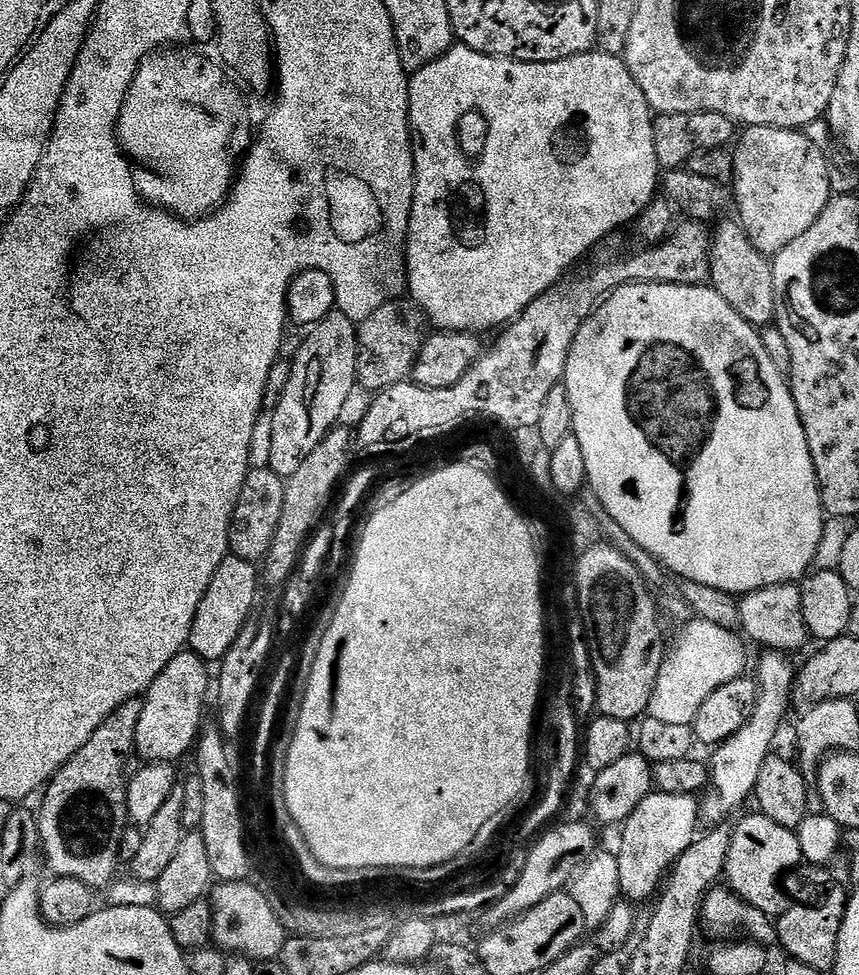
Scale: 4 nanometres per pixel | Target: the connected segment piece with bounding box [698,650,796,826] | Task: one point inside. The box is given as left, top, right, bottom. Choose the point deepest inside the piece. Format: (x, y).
(733, 771)

